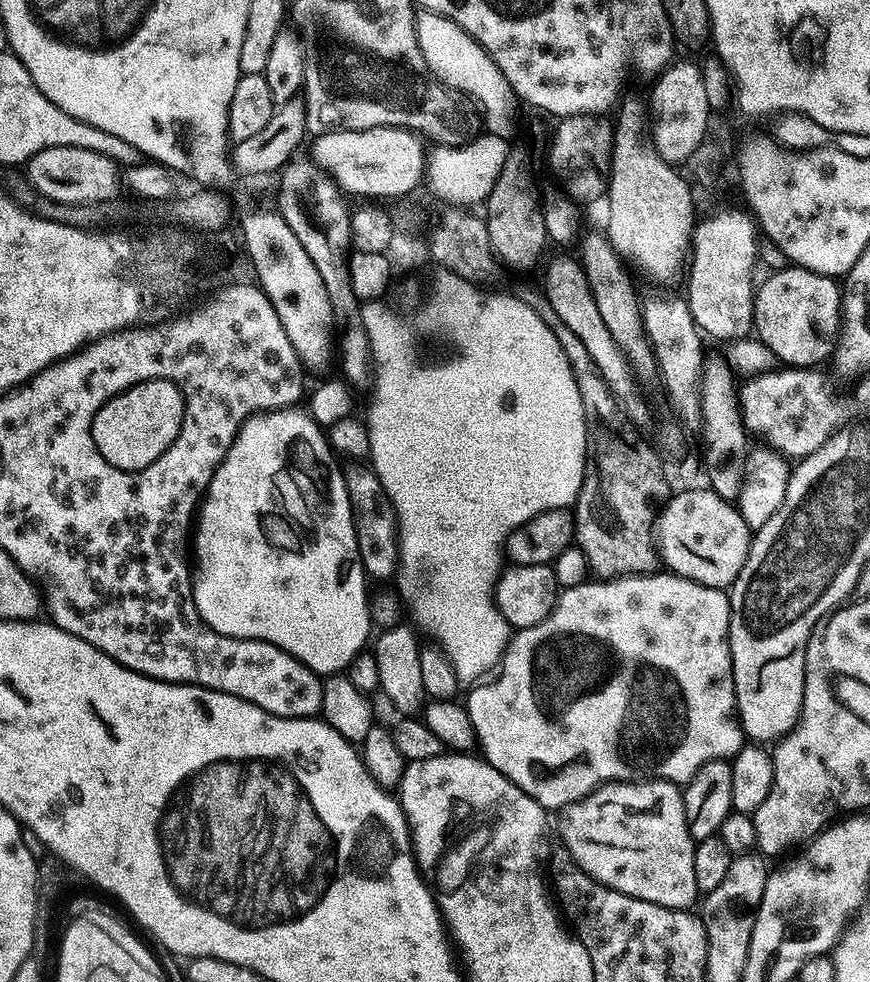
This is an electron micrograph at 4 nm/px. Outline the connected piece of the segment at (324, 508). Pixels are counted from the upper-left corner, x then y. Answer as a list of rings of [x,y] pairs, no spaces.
[[[293,406],[249,416],[241,426],[240,433],[234,438],[226,458],[216,468],[212,481],[208,484],[208,491],[204,493],[198,505],[198,515],[194,520],[192,597],[198,614],[214,631],[239,640],[270,642],[296,660],[302,661],[317,676],[327,678],[347,669],[348,663],[367,645],[364,643],[368,640],[368,631],[372,632],[374,627],[369,616],[370,592],[364,589],[366,573],[358,550],[352,507],[341,465],[336,465],[337,457],[320,425],[313,422],[307,411],[299,412],[300,410],[299,407]]]

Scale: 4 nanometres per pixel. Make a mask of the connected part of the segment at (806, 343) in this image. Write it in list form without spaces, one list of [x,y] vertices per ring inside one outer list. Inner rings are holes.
[[[795,266],[785,267],[781,272],[766,277],[761,284],[759,281],[755,289],[754,332],[781,365],[808,370],[825,363],[820,354],[820,328],[816,328],[816,318],[820,318],[820,294],[841,294],[841,285],[830,276]]]

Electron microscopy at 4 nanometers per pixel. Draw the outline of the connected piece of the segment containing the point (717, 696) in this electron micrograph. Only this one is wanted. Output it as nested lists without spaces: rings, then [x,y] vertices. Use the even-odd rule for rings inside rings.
[[[660,570],[650,576],[621,576],[619,580],[585,582],[559,593],[556,607],[541,624],[519,629],[509,639],[508,651],[495,673],[493,684],[480,682],[466,699],[468,717],[476,731],[476,742],[483,759],[514,786],[528,791],[545,810],[559,810],[583,796],[589,796],[602,782],[630,782],[635,778],[670,780],[677,786],[687,785],[692,775],[706,762],[728,760],[740,753],[746,743],[737,719],[736,691],[732,677],[732,655],[728,645],[730,614],[734,610],[729,593],[722,588],[702,586],[684,576]]]

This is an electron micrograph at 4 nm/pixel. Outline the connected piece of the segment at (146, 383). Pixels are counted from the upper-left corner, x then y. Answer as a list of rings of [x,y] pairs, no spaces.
[[[145,378],[136,381],[134,386],[126,386],[120,395],[106,401],[103,411],[112,412],[114,419],[124,423],[105,430],[104,436],[108,440],[97,439],[96,445],[104,453],[106,462],[117,466],[143,466],[154,462],[158,454],[164,454],[168,442],[182,422],[180,398],[172,386],[174,384]]]

